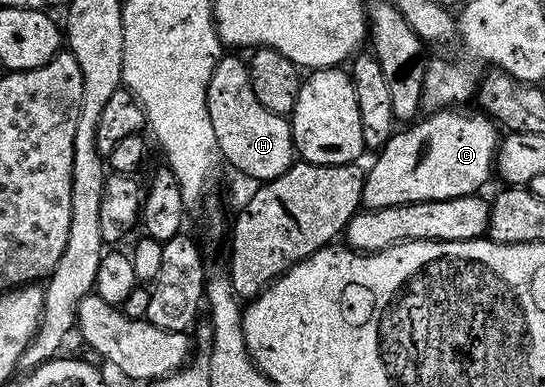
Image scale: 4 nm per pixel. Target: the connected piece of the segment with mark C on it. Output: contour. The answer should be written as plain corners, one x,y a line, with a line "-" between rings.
445,107
402,128
405,129
402,133
401,130
394,132
393,137
374,156
377,158
373,166
368,166
361,196
366,210
416,201
472,197
482,192
481,188
488,183
489,176
492,178
495,173
499,129
480,112
469,114
457,111
456,108

